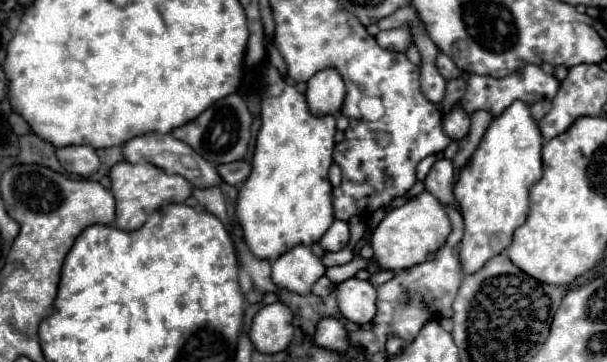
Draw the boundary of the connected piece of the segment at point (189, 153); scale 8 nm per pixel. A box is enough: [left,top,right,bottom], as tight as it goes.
[123,132,221,188]

